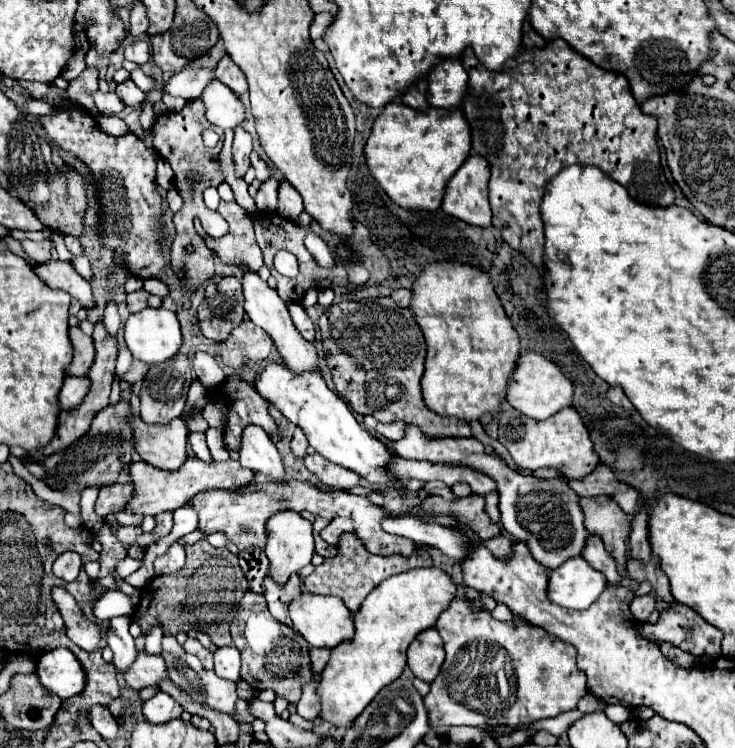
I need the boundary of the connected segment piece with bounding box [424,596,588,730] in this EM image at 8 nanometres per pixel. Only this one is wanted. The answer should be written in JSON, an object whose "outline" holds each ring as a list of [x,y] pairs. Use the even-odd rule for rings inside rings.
{"outline":[[[456,596],[440,614],[436,628],[444,640],[446,660],[438,678],[432,682],[424,704],[432,724],[438,730],[446,730],[448,726],[530,724],[540,718],[552,718],[576,708],[578,700],[588,692],[586,674],[576,666],[576,648],[538,626],[526,622],[500,622],[490,614],[490,610],[474,610],[464,596]],[[504,656],[508,698],[500,698],[500,712],[488,716],[488,712],[476,712],[462,704],[462,698],[472,686],[474,678],[494,672],[498,666],[494,662],[502,660]]]}

